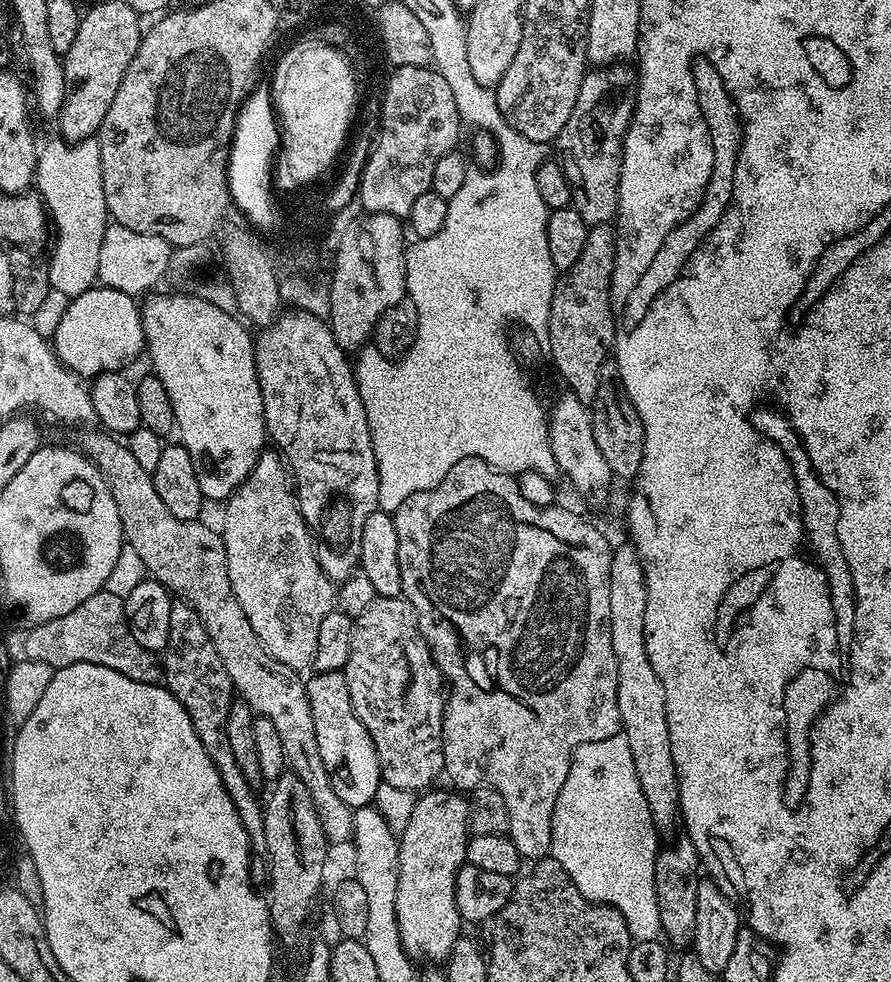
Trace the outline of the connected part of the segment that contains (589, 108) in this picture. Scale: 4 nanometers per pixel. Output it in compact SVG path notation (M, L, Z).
M621 62L618 64L605 64L593 67L585 71L582 78L582 86L578 94L578 102L574 102L574 110L570 118L566 118L566 126L554 141L555 159L560 168L566 174L572 191L571 207L582 214L582 218L588 223L606 224L616 219L618 210L618 186L620 185L620 163L624 153L624 135L632 121L632 115L636 109L636 85L638 83L638 72L631 63Z

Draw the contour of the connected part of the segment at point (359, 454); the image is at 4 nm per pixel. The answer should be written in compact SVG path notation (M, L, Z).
M288 310L288 313L285 311L271 327L265 327L259 334L261 336L257 335L254 340L256 346L256 377L262 390L262 410L264 411L264 426L267 435L270 437L271 443L273 440L277 444L275 447L278 449L279 455L283 457L287 467L290 469L290 479L294 485L296 501L306 526L311 530L313 537L322 545L316 549L318 566L322 566L326 578L330 578L333 582L343 582L346 578L350 578L352 573L360 567L362 526L365 524L366 518L370 518L370 514L377 511L379 502L378 466L376 465L374 446L371 444L370 426L367 422L366 410L362 406L362 398L356 385L353 361L350 359L349 353L338 346L331 327L323 319L315 317L312 313L301 310Z

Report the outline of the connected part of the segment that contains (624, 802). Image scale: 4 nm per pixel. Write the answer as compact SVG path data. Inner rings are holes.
M622 734L602 738L602 742L586 742L572 751L570 774L566 774L566 782L562 782L562 790L558 790L558 802L554 802L554 822L552 823L551 859L562 862L562 870L570 874L574 886L578 887L585 898L593 904L607 904L616 908L626 918L627 928L635 941L655 940L661 935L661 919L658 915L657 892L654 890L654 866L658 851L658 833L650 818L650 806L646 806L646 794L642 794L642 786L638 786L638 774L634 770L634 757L630 754L630 742Z

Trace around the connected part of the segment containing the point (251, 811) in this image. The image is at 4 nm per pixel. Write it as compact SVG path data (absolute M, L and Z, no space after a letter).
M179 598L173 599L170 606L169 638L162 651L162 684L190 714L190 722L194 726L194 734L198 734L198 742L210 754L210 762L218 770L222 778L222 786L226 786L226 794L230 794L230 802L234 802L234 810L238 810L238 818L242 818L242 826L246 830L249 841L260 842L264 838L264 804L256 797L257 789L249 784L242 774L234 754L230 751L230 742L226 738L226 714L230 714L230 706L234 699L234 689L230 682L230 674L226 674L226 666L222 666L222 658L218 658L218 650L214 642L210 642L210 634L206 634L206 626L202 626L202 618L190 606L188 601Z

